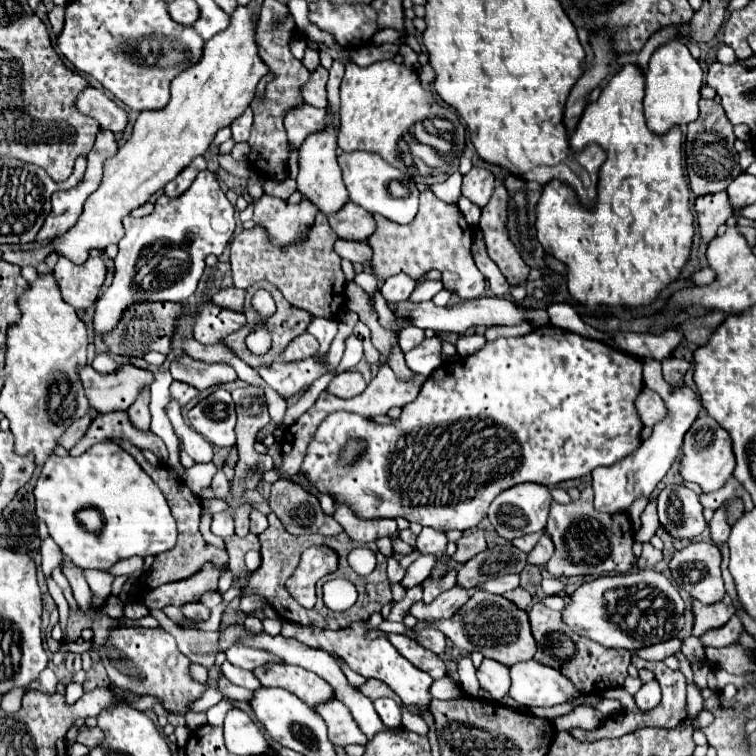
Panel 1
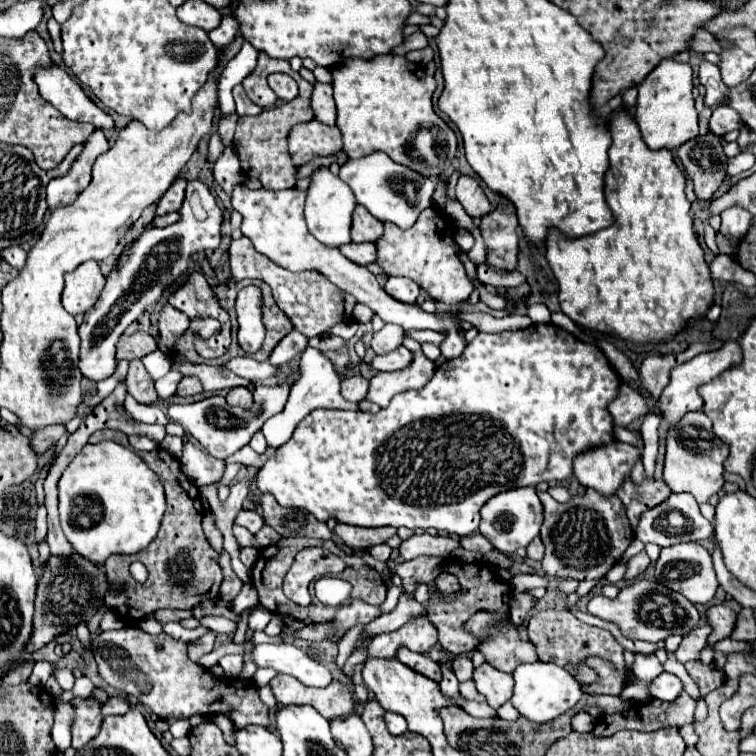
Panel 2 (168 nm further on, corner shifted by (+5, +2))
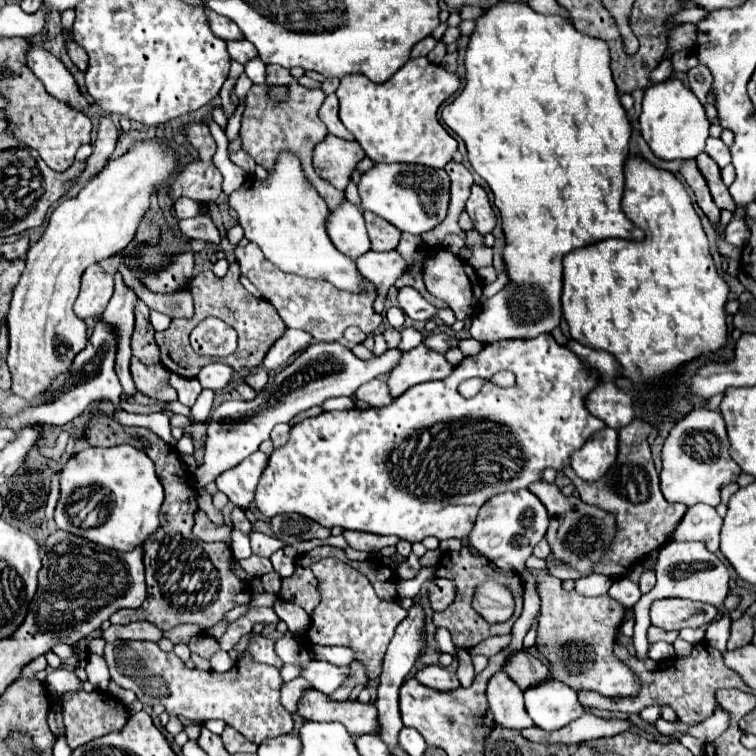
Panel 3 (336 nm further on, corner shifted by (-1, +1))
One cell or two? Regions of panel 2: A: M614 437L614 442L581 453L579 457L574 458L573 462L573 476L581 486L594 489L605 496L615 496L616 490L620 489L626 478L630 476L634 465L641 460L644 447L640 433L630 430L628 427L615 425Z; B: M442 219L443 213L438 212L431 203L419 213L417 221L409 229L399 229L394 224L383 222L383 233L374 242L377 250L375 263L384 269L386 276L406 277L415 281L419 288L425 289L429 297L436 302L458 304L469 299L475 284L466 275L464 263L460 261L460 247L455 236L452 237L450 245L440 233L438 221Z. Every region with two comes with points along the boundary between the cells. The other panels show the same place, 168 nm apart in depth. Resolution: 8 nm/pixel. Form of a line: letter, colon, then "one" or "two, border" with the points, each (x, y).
A: two, border (615, 440), (628, 442), (641, 450)
B: one

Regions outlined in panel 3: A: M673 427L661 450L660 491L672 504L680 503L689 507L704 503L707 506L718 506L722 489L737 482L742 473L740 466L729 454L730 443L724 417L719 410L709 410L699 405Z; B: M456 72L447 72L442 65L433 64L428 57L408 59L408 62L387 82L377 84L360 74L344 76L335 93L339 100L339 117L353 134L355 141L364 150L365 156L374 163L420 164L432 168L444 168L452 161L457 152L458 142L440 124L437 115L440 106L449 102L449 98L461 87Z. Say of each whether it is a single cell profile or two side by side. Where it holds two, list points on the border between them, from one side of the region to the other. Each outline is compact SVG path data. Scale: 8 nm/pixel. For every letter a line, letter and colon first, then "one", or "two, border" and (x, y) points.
A: one
B: one

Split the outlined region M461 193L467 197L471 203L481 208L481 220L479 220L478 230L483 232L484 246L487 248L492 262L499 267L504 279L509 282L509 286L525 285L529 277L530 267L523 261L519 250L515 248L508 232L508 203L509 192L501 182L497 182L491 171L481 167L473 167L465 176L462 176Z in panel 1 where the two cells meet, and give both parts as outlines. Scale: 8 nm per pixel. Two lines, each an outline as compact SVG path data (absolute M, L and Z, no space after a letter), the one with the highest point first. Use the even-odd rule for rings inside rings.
M473 167L465 176L462 176L461 193L471 203L483 208L491 200L497 183L491 171L481 167Z
M501 182L496 184L491 200L481 208L478 230L483 232L484 246L492 262L499 267L509 286L525 285L530 267L523 261L508 232L509 192Z

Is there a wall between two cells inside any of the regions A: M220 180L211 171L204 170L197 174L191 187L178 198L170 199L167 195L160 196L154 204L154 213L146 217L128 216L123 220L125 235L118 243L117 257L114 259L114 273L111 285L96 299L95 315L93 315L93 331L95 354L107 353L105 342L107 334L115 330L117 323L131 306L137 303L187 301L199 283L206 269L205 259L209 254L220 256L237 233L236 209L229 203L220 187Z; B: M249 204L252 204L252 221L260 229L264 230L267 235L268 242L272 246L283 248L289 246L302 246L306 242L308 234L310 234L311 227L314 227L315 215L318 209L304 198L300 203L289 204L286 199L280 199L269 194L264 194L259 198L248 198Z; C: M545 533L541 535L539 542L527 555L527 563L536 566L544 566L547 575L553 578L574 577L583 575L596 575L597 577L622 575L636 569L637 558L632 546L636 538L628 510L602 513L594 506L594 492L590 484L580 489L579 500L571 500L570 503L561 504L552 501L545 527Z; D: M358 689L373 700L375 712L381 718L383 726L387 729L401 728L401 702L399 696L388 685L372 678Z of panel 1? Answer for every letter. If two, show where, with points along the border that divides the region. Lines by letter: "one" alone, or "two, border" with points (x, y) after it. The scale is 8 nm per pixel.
A: one
B: one
C: two, border (546, 532), (552, 542), (553, 551), (548, 561), (543, 565)
D: two, border (373, 700), (376, 697), (386, 696), (399, 704)

